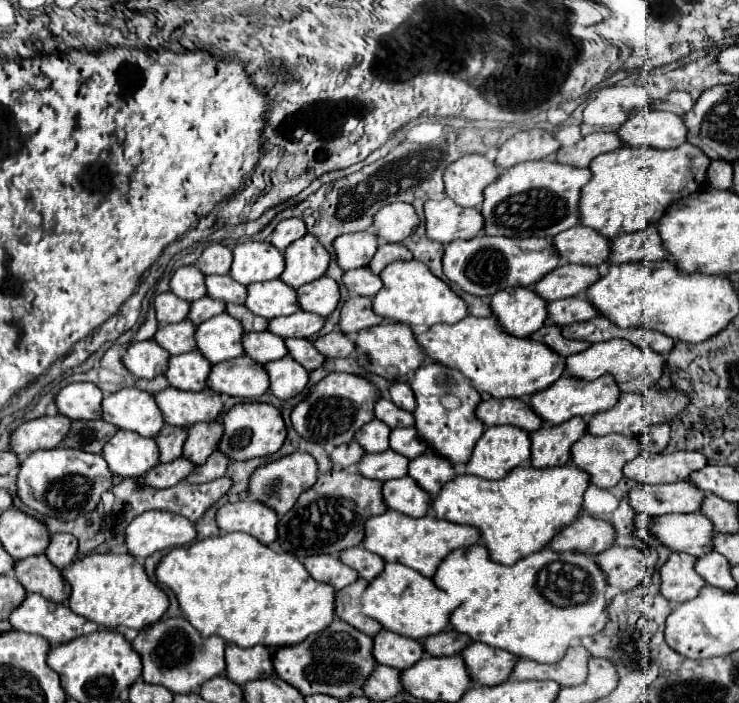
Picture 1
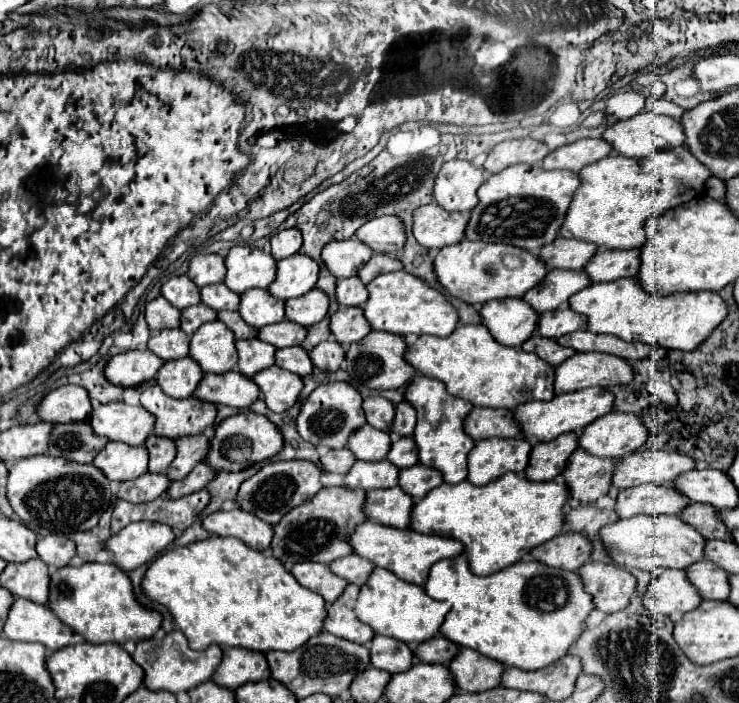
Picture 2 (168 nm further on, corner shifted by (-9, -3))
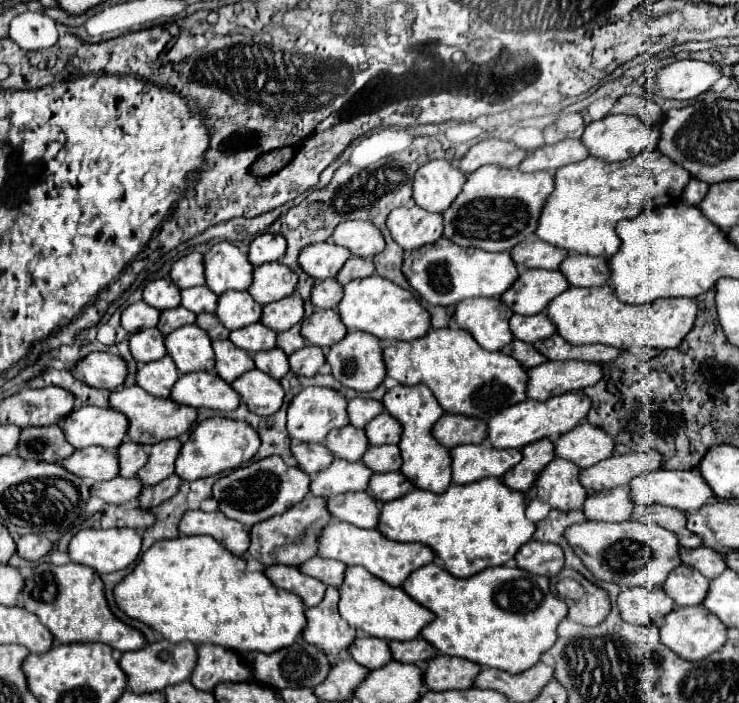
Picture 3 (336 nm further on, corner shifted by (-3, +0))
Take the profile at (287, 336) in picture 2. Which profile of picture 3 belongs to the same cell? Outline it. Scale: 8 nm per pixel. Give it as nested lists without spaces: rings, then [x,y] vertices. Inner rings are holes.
[[[253,323],[239,331],[231,331],[229,339],[241,349],[257,353],[263,349],[273,349],[277,343],[277,333],[273,329],[267,329],[263,323]]]

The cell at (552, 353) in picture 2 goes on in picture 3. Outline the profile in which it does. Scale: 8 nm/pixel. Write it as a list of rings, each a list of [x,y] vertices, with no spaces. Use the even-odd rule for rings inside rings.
[[[511,341],[511,345],[507,345],[503,349],[503,353],[517,357],[517,361],[527,369],[537,367],[547,361],[547,357],[543,357],[543,353],[539,353],[531,343],[525,343],[525,341]]]

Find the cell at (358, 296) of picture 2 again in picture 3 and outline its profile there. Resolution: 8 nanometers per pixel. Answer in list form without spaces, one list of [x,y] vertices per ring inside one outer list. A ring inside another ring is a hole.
[[[327,279],[315,283],[311,301],[319,309],[335,309],[335,305],[339,305],[341,295],[343,295],[343,285],[339,285],[339,281],[335,279]]]

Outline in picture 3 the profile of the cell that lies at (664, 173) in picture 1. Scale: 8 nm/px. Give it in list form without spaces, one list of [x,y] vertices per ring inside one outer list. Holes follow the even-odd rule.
[[[657,149],[643,151],[635,157],[619,161],[619,163],[605,163],[605,161],[599,161],[597,157],[587,157],[585,161],[571,163],[571,165],[565,165],[555,171],[555,191],[549,195],[549,199],[543,207],[539,227],[535,233],[539,235],[539,239],[543,239],[551,245],[557,245],[561,249],[567,249],[569,253],[613,257],[621,245],[619,235],[615,233],[617,221],[633,219],[641,211],[647,211],[647,209],[679,203],[689,181],[691,181],[691,173],[687,173],[687,169],[683,169],[681,165],[675,165],[675,161],[671,161]]]

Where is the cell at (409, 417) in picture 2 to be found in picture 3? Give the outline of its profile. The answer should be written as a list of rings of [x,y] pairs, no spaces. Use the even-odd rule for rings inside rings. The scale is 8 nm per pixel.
[[[381,413],[365,427],[365,431],[371,445],[385,445],[385,443],[399,443],[403,427],[389,413]]]

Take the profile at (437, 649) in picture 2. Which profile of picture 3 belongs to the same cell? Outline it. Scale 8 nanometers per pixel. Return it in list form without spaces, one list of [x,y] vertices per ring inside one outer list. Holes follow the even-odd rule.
[[[415,637],[411,641],[391,641],[389,643],[393,659],[401,663],[415,663],[415,665],[425,665],[431,657],[435,657],[439,651],[427,645],[421,637]]]

